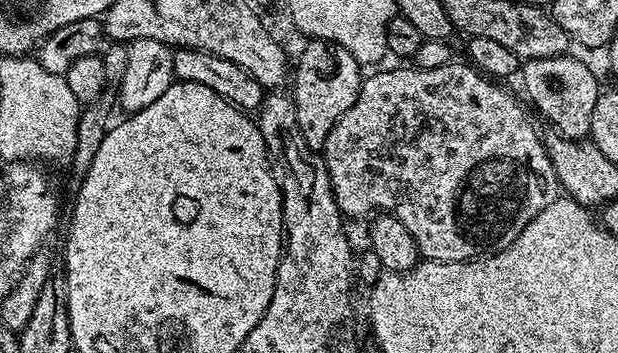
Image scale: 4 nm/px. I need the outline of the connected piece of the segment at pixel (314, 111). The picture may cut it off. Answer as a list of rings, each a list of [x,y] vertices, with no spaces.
[[[309,39],[300,56],[300,61],[294,64],[294,80],[296,76],[296,92],[294,99],[298,110],[298,124],[302,138],[313,146],[322,146],[330,134],[332,127],[339,122],[342,114],[354,106],[360,93],[362,83],[362,66],[341,44],[330,40]]]

